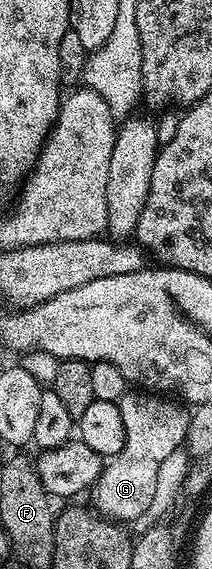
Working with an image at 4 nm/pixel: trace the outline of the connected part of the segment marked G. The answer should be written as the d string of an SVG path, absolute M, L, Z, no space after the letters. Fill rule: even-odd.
M128 391L120 398L120 408L130 411L126 443L117 457L105 464L94 486L95 508L105 517L121 523L135 522L146 511L146 507L150 507L154 500L154 487L158 484L158 470L175 449L185 444L188 435L189 414L183 413L175 403L175 400L152 391Z

